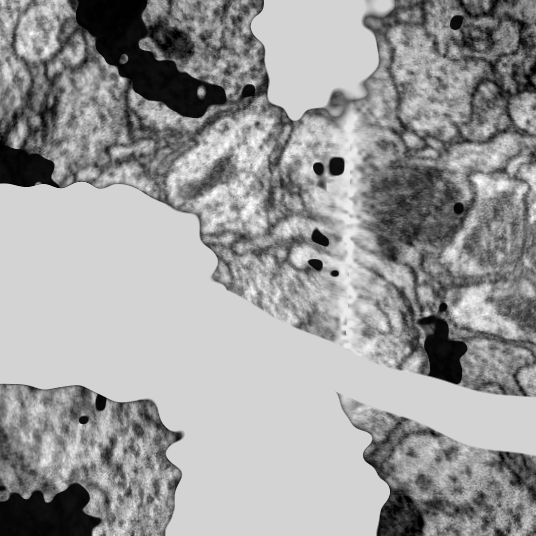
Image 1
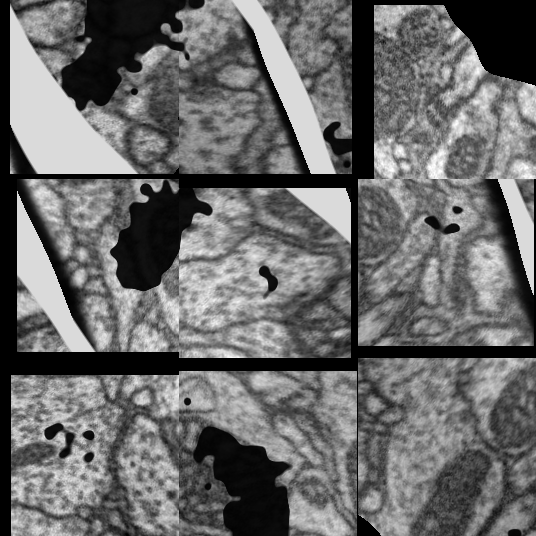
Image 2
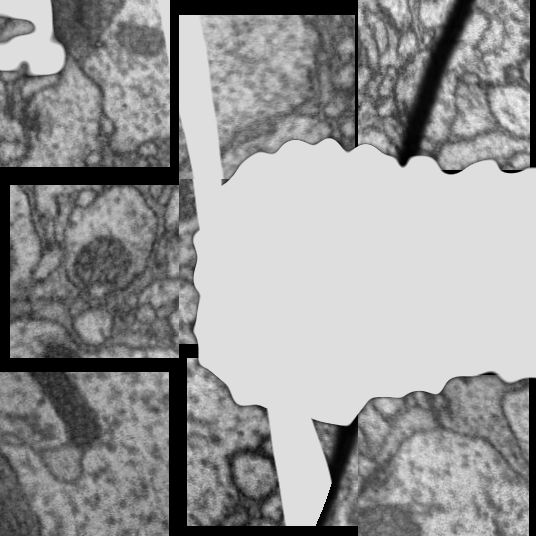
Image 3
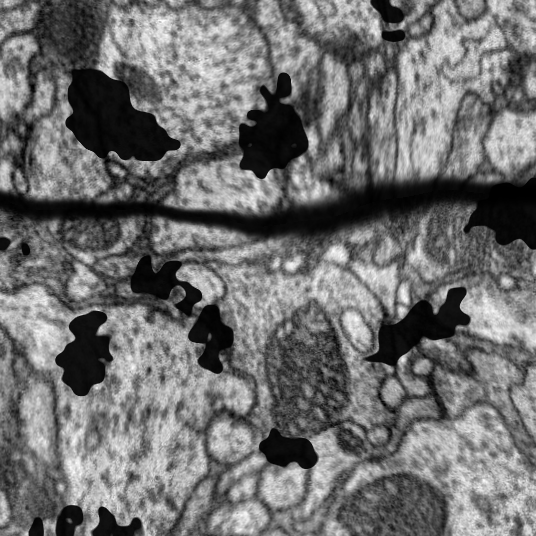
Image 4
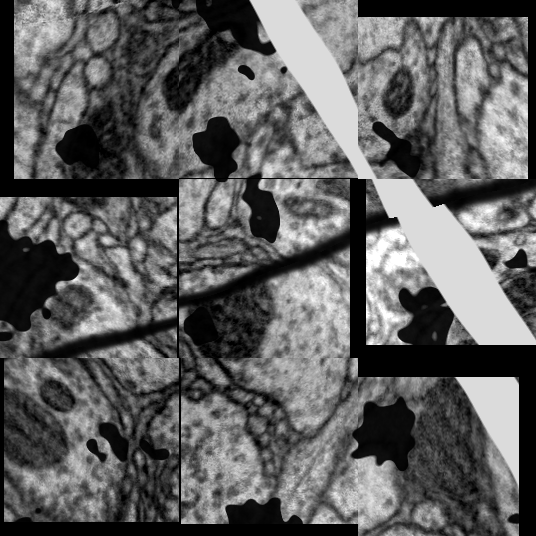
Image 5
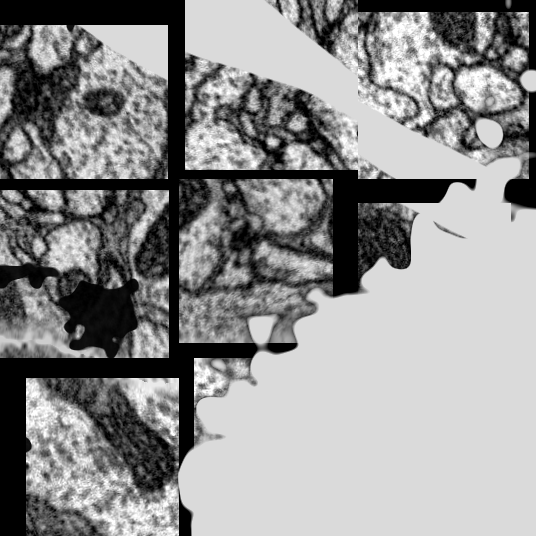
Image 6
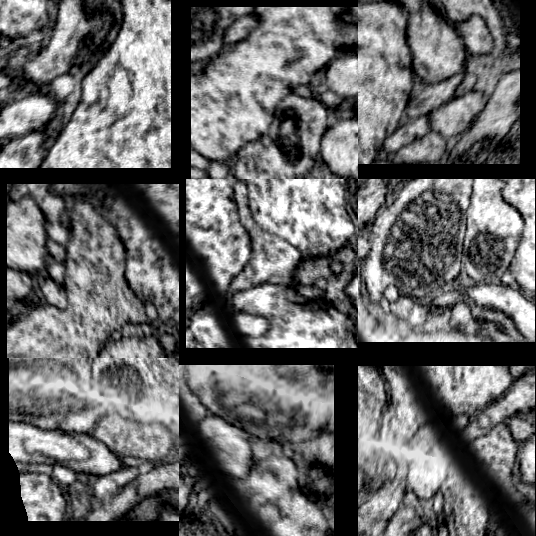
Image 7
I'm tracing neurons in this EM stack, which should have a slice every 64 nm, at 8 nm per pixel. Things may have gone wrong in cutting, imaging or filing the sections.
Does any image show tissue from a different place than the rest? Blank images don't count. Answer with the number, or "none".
5

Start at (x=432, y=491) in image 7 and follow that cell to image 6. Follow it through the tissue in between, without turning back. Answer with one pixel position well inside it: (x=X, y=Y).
(x=154, y=351)

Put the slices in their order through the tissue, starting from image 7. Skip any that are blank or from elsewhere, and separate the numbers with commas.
7, 2, 4, 1, 3, 6

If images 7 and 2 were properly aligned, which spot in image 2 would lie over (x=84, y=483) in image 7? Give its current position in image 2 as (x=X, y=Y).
(x=416, y=320)

